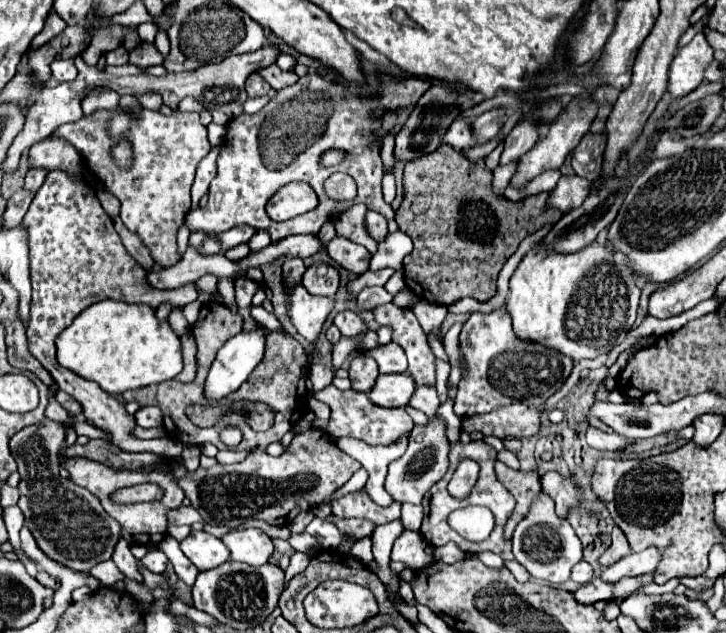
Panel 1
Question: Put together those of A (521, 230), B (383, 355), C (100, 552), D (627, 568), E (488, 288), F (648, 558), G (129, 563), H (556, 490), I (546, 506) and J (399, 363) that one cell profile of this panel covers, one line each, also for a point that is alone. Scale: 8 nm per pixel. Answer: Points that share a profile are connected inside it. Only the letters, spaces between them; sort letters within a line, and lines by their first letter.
A E
B J
C
D F
G
H
I

